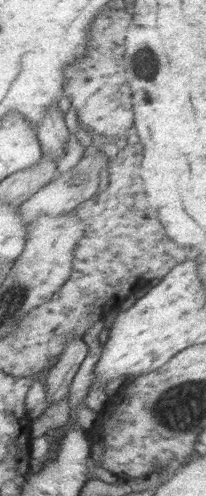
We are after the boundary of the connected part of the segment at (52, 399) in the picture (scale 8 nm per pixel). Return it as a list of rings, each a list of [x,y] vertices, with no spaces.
[[[80,338],[67,342],[55,365],[45,373],[46,402],[52,405],[63,400],[70,390],[70,384],[88,355],[88,345]]]

